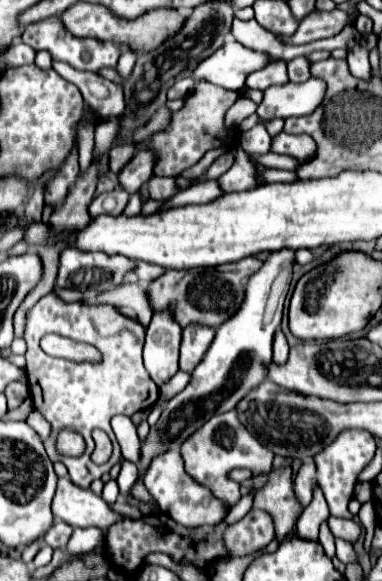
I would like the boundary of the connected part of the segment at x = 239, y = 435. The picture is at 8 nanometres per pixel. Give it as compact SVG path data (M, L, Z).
M237 410L225 412L211 416L185 444L181 444L181 456L185 462L185 472L201 486L205 486L217 500L225 504L225 508L233 508L241 494L239 494L239 484L229 478L229 472L235 468L251 468L253 474L269 472L271 462L273 462L273 452L265 448L253 434L239 422Z

